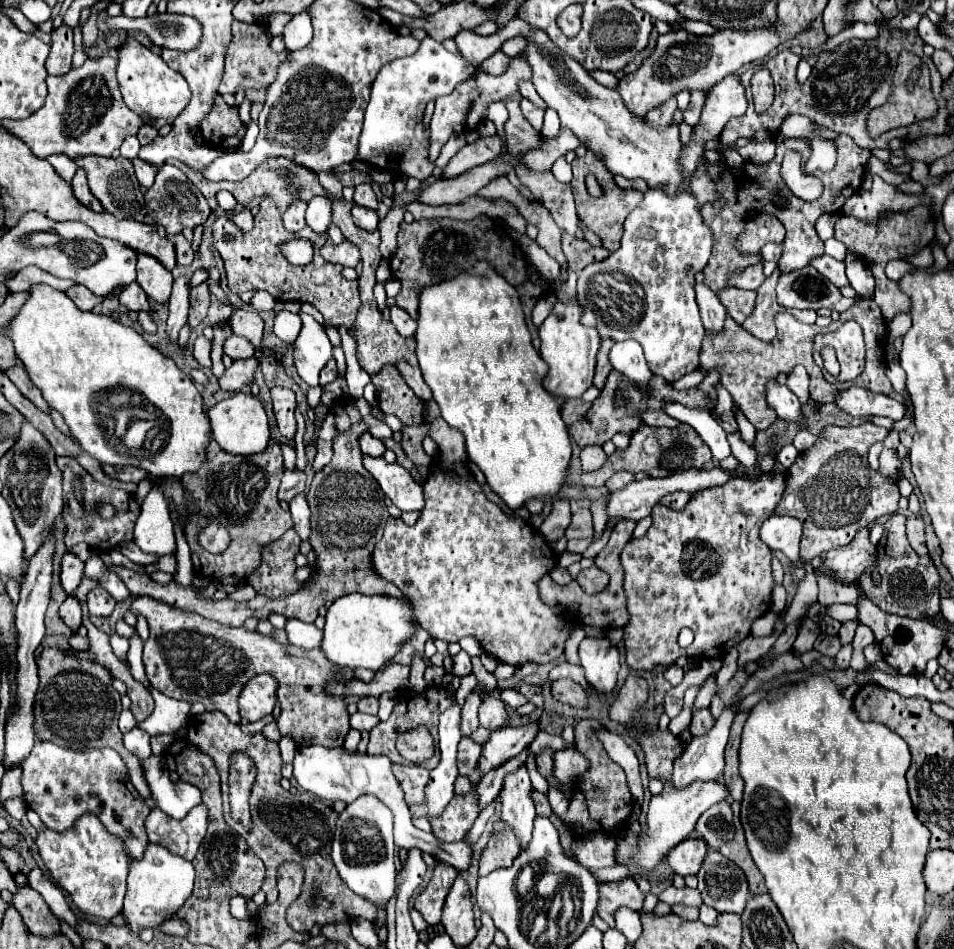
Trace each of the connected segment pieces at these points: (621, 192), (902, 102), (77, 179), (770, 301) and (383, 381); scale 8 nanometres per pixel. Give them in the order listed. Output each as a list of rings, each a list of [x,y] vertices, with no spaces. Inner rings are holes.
[[[587,153],[585,157],[579,159],[579,167],[577,167],[577,159],[573,161],[571,187],[573,187],[573,195],[575,195],[575,203],[577,203],[577,215],[579,215],[581,223],[583,223],[587,229],[591,229],[595,235],[601,237],[603,247],[607,247],[609,251],[615,251],[615,249],[619,247],[619,241],[621,241],[621,235],[623,235],[625,215],[629,215],[629,213],[635,209],[635,205],[639,205],[643,200],[644,194],[641,191],[625,191],[625,189],[621,189],[621,187],[615,185],[615,183],[603,183],[603,181],[599,181],[599,185],[601,185],[601,189],[603,189],[603,195],[601,195],[601,197],[593,197],[593,195],[589,195],[589,193],[585,191],[585,189],[587,189],[585,179],[587,179],[587,175],[593,175],[593,173],[595,173],[597,181],[603,179],[603,175],[609,175],[609,173],[601,167],[601,163],[595,161],[595,157],[593,157],[591,153]],[[583,159],[593,159],[593,161],[585,161],[585,163],[583,163]]]
[[[903,51],[899,55],[899,63],[897,63],[897,71],[893,75],[893,89],[891,89],[891,99],[887,99],[887,103],[883,107],[877,107],[875,111],[871,111],[871,115],[867,115],[867,133],[885,133],[889,129],[895,127],[903,127],[909,123],[915,123],[919,119],[927,119],[933,117],[937,111],[937,103],[931,95],[931,81],[929,81],[929,69],[925,63],[921,63],[921,59],[909,51]],[[913,69],[919,69],[919,77],[913,81],[913,91],[909,91],[909,81],[911,81],[911,73]]]
[[[77,169],[75,177],[73,177],[73,181],[71,181],[71,187],[73,187],[75,197],[77,197],[85,207],[89,207],[89,209],[93,209],[93,211],[103,211],[101,203],[95,199],[95,195],[91,195],[91,191],[89,191],[89,187],[87,187],[87,173],[85,173],[83,169]]]
[[[779,269],[771,277],[767,277],[765,283],[757,289],[755,311],[741,325],[745,331],[749,331],[753,337],[757,337],[761,341],[771,341],[776,336],[775,316],[786,310],[775,299],[777,277],[779,277]]]
[[[383,367],[371,377],[377,387],[377,399],[383,413],[391,413],[403,421],[403,425],[421,425],[425,403],[415,397],[405,379],[399,375],[397,367]]]

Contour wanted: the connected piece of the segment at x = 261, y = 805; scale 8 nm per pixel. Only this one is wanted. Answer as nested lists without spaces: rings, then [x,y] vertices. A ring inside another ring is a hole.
[[[205,711],[200,715],[191,717],[187,737],[195,747],[199,747],[203,753],[207,753],[215,761],[215,767],[221,775],[223,811],[231,811],[231,805],[229,805],[229,767],[231,767],[233,755],[245,753],[255,763],[257,777],[255,777],[255,783],[251,787],[251,797],[249,797],[253,827],[245,829],[243,825],[239,825],[237,833],[241,833],[245,837],[247,845],[265,863],[265,879],[263,879],[261,889],[267,895],[267,903],[275,903],[275,899],[277,899],[277,869],[279,869],[279,865],[283,865],[285,861],[293,861],[293,863],[299,863],[303,867],[305,879],[303,879],[303,889],[301,889],[299,901],[293,901],[289,905],[289,913],[287,913],[287,923],[295,931],[311,933],[311,929],[315,925],[321,925],[321,927],[331,925],[331,923],[337,925],[343,921],[351,921],[355,917],[365,917],[369,921],[375,921],[375,915],[377,915],[375,905],[369,903],[367,899],[361,899],[359,895],[355,895],[339,879],[339,873],[335,871],[335,865],[331,861],[331,855],[329,855],[331,853],[331,835],[335,831],[337,813],[331,807],[327,807],[325,801],[321,801],[313,795],[309,795],[309,799],[295,795],[295,799],[293,799],[293,795],[279,785],[283,761],[281,761],[279,745],[275,741],[269,741],[261,733],[253,733],[253,735],[243,733],[239,725],[231,723],[220,711]],[[311,887],[319,889],[319,895],[323,895],[323,899],[319,899],[319,907],[313,911],[309,907]]]

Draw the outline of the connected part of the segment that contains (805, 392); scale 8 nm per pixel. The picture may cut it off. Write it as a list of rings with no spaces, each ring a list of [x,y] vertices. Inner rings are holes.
[[[795,367],[787,377],[787,387],[799,397],[799,401],[805,405],[809,401],[809,375],[803,367]]]

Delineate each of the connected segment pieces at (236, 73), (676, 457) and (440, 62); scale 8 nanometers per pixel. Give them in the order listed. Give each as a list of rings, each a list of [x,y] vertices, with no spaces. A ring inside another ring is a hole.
[[[233,21],[233,39],[227,47],[227,55],[225,55],[225,73],[223,73],[223,79],[219,83],[219,95],[225,95],[225,93],[235,93],[237,85],[245,85],[247,89],[259,89],[259,87],[269,87],[275,79],[275,71],[277,71],[277,65],[285,59],[287,51],[283,53],[273,53],[271,47],[269,47],[269,31],[265,29],[263,23],[253,23],[253,25],[247,25],[247,23],[239,23],[239,21]]]
[[[681,423],[675,429],[669,427],[647,427],[641,425],[633,437],[629,447],[625,449],[617,449],[601,469],[585,473],[583,475],[583,487],[603,487],[607,483],[607,479],[613,473],[619,471],[629,471],[633,475],[637,473],[645,473],[647,477],[659,479],[659,477],[667,477],[667,475],[675,475],[675,471],[683,471],[683,467],[703,467],[705,463],[711,461],[711,451],[709,447],[703,443],[703,439],[695,433],[695,429],[687,423]]]
[[[425,37],[415,55],[387,63],[371,87],[371,101],[365,111],[365,125],[359,139],[357,159],[377,169],[407,173],[425,181],[435,165],[427,161],[427,133],[423,127],[423,111],[429,101],[447,95],[457,83],[471,77],[475,67],[463,57],[451,55],[441,43]]]

